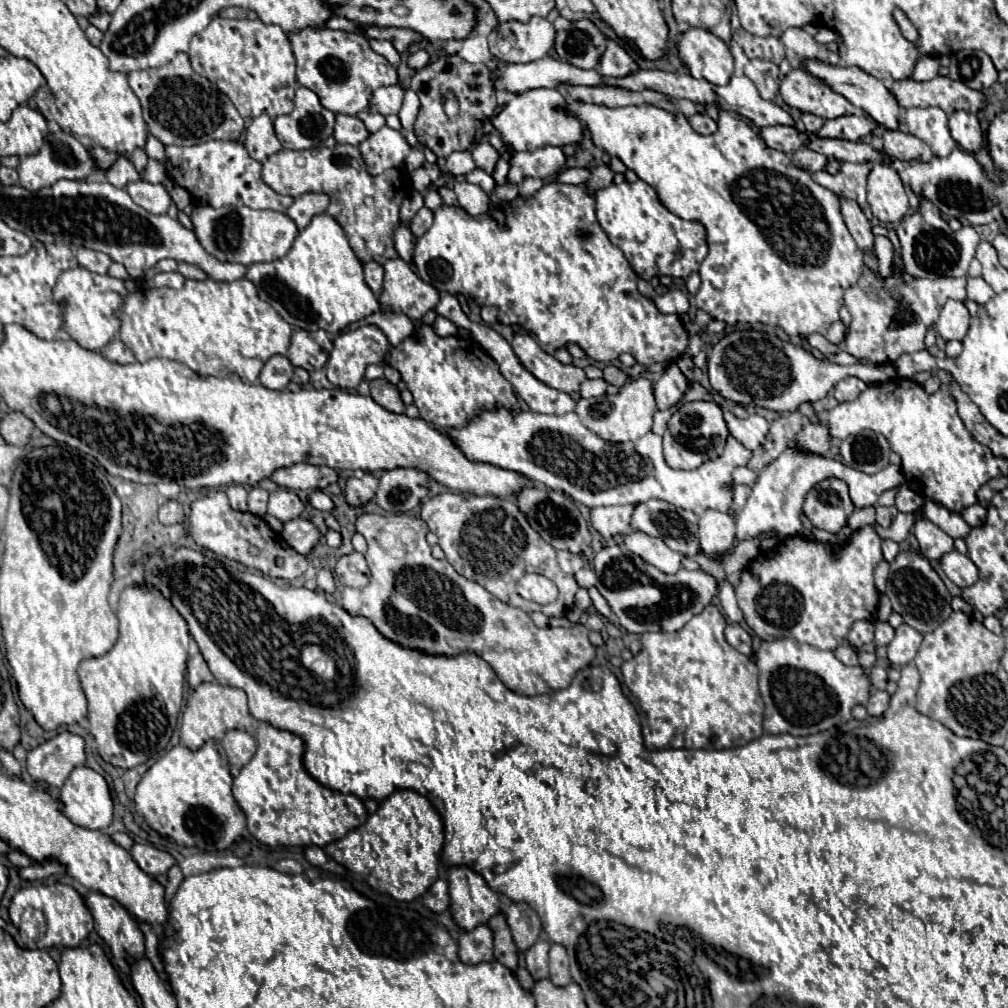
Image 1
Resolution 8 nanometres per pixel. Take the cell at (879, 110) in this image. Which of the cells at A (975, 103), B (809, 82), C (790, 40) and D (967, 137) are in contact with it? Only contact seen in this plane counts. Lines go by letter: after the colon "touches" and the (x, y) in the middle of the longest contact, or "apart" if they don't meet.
A: touches (894, 96)
B: touches (832, 88)
C: touches (812, 58)
D: apart

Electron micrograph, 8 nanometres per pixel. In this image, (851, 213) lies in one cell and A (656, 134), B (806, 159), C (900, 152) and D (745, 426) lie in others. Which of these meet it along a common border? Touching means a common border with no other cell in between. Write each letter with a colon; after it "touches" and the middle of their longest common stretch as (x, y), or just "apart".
A: touches (848, 228)
B: apart
C: apart
D: apart

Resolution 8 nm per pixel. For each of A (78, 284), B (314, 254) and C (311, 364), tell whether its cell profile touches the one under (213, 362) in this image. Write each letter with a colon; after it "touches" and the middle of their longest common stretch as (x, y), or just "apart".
A: touches (117, 316)
B: touches (269, 304)
C: touches (289, 342)

